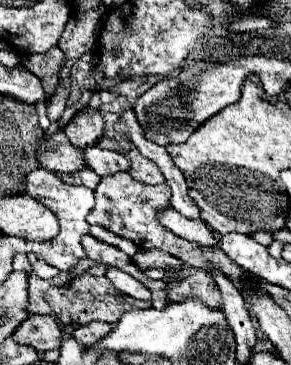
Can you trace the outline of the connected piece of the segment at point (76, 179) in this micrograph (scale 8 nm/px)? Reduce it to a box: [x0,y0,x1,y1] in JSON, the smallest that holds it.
[64,168,100,188]

